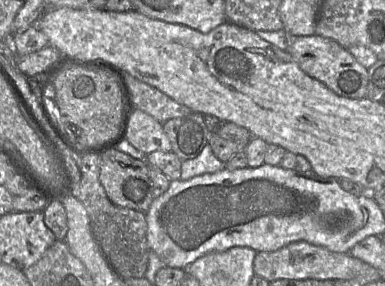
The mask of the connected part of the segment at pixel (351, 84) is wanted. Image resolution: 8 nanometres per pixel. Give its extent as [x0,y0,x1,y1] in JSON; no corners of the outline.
[287,35,368,99]

